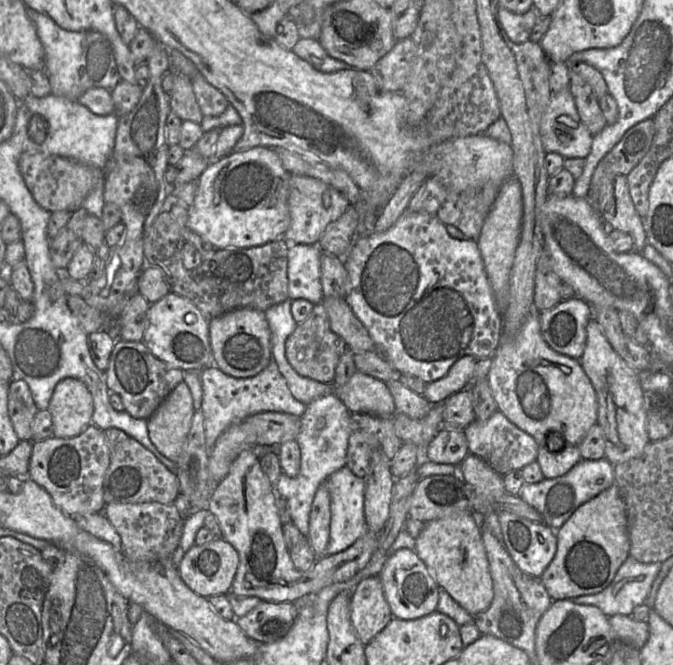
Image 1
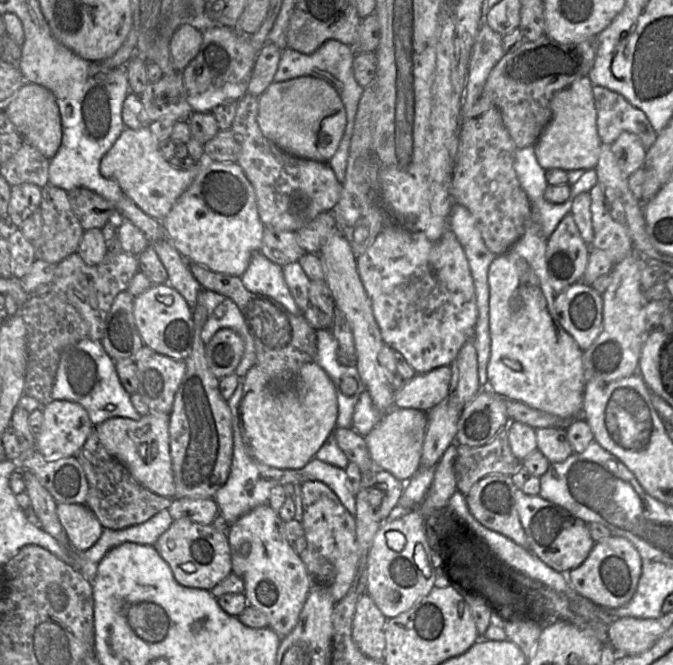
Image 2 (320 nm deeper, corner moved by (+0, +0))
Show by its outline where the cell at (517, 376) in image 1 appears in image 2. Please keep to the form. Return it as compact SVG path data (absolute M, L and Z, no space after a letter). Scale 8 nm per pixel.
M532 211L530 225L526 228L521 238L509 249L509 251L501 255L497 255L489 267L489 330L491 337L491 351L487 365L487 376L489 388L508 399L522 402L532 408L550 413L562 419L574 419L582 415L584 386L586 383L583 367L583 351L579 348L573 337L563 329L563 327L557 320L557 314L554 309L554 298L556 293L549 283L549 276L546 265L546 242L547 239L545 239L542 235L538 224L533 221Z

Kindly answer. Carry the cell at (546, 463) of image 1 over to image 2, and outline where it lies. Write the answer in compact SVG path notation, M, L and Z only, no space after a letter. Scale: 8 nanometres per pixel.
M561 427L537 428L535 433L537 449L550 463L563 462L574 453L566 429Z

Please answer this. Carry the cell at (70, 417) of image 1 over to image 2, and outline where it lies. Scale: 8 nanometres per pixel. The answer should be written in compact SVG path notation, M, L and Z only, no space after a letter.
M50 400L42 406L42 412L43 422L36 436L36 450L45 457L76 456L93 429L85 408L70 400Z

